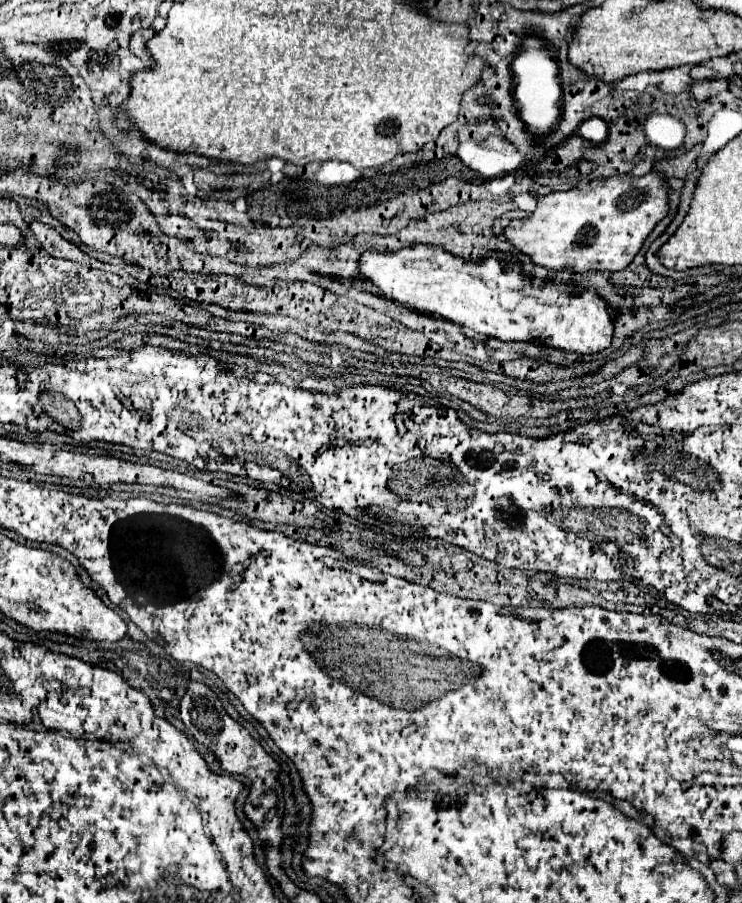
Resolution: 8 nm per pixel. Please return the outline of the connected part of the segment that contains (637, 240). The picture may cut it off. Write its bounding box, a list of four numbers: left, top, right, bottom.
[503,173,667,273]

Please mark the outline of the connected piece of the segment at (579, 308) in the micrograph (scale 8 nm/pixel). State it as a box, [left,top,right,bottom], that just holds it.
[359,245,613,355]

